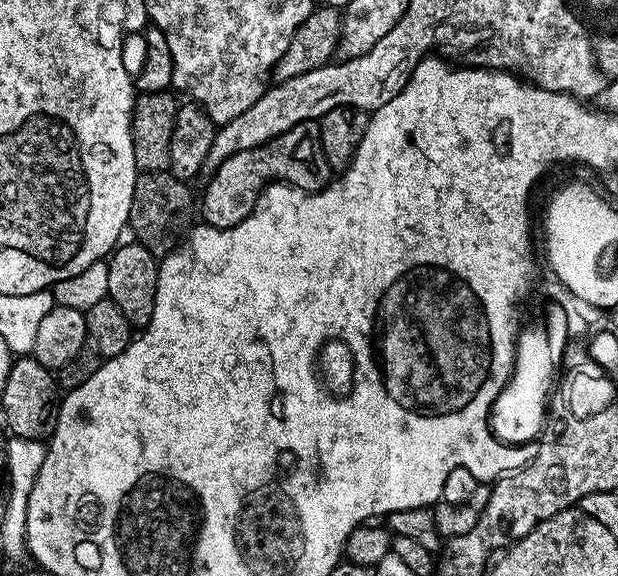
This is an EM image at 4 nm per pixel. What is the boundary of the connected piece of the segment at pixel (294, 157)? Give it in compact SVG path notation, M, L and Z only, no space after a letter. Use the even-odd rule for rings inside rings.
M304 119L298 125L286 129L278 137L266 141L252 149L242 149L211 172L204 196L199 196L198 211L204 214L203 222L218 230L230 229L238 225L254 209L258 197L269 183L289 183L300 191L321 191L333 178L328 168L326 153L322 153L322 133L320 124L314 119Z

